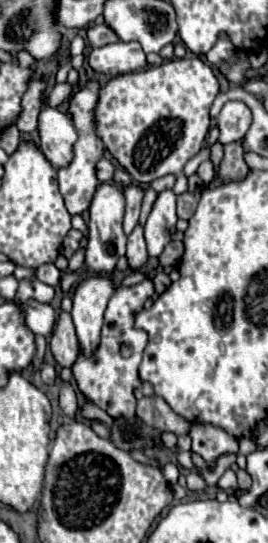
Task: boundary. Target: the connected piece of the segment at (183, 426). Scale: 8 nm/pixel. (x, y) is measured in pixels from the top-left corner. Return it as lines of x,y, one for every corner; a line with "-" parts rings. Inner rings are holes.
160,396
140,398
138,406
136,406
136,416
152,428
174,432
176,436
188,434
188,430
190,430
190,422
184,420
182,416
178,416

